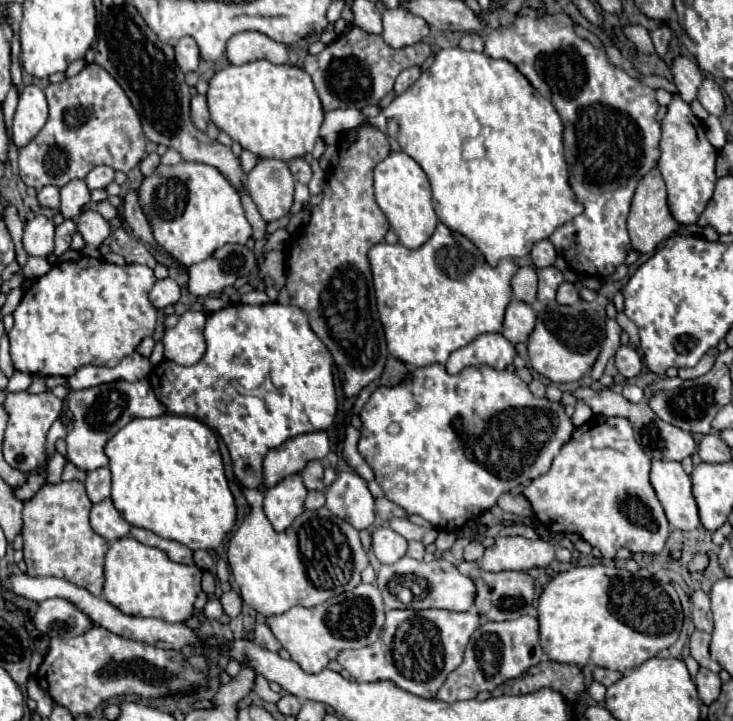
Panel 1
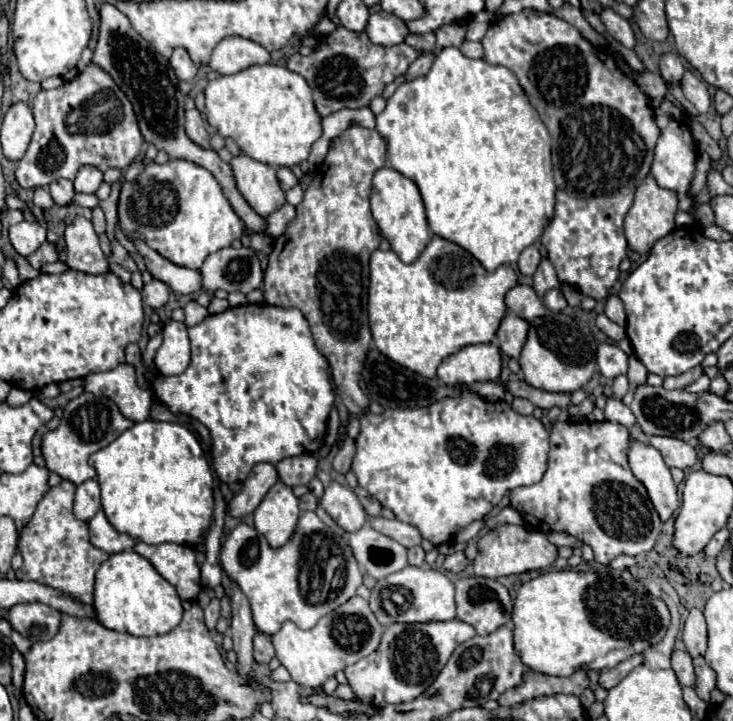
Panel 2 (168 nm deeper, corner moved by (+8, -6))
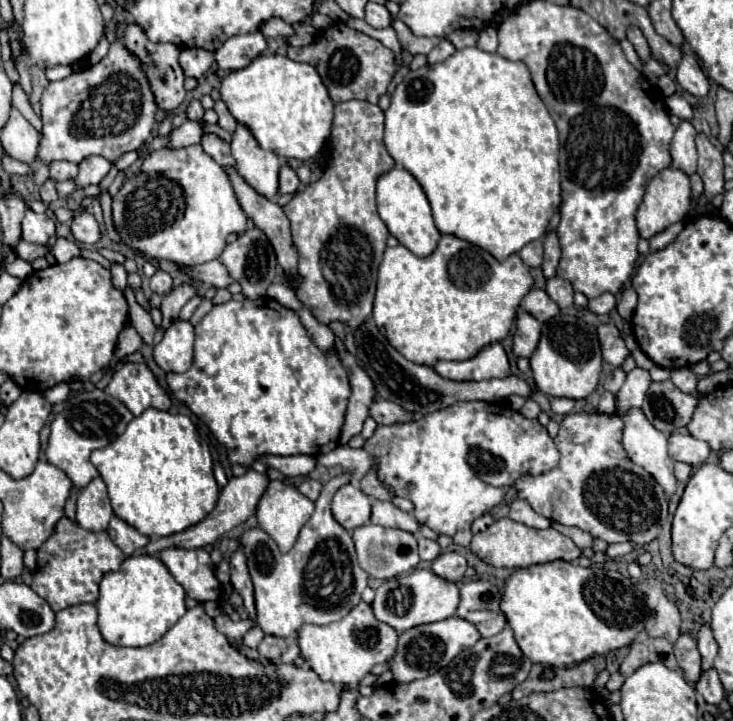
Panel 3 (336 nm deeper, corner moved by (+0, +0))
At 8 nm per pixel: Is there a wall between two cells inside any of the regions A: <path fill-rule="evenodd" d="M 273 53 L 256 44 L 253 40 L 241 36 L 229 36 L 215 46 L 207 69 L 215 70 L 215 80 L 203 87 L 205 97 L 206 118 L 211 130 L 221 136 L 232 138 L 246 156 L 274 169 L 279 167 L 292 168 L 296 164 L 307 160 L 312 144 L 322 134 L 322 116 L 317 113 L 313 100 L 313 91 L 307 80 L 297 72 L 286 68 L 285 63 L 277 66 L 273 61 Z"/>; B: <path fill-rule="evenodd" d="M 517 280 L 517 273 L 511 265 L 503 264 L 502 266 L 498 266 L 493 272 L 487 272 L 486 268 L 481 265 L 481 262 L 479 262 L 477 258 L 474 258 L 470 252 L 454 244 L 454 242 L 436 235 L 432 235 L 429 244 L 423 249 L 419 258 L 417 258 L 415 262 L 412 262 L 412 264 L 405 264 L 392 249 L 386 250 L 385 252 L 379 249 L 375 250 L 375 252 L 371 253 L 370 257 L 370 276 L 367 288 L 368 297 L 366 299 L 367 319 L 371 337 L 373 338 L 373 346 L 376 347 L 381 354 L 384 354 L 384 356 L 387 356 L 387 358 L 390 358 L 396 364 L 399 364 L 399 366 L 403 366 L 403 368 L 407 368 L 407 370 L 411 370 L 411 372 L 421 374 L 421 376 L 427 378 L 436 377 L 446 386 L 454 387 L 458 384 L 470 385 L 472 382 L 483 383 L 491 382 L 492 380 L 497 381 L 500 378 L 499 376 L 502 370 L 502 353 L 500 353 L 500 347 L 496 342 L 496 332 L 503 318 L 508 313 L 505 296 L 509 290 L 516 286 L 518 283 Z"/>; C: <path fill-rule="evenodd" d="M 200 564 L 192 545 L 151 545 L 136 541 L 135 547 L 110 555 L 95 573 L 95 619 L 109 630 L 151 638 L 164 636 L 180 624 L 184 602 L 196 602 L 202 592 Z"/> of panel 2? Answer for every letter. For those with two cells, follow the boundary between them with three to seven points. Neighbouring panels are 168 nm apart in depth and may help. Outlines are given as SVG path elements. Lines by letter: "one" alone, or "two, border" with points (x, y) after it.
A: two, border (273, 61), (250, 65), (235, 73), (215, 75)
B: two, border (495, 342), (464, 345), (438, 366), (435, 373), (436, 376)
C: two, border (131, 549), (142, 555), (174, 588), (182, 603)

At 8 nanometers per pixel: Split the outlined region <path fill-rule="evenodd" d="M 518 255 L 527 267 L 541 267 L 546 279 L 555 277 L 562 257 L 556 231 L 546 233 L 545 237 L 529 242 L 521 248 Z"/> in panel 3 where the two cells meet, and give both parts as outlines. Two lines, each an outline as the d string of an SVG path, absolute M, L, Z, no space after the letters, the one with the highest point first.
M556 231L546 233L544 239L544 256L543 263L540 266L543 271L543 276L546 279L556 276L556 270L559 267L559 262L562 257L562 251L559 245L559 239L557 239Z
M539 238L537 240L533 240L533 242L529 242L529 244L521 248L518 255L527 267L542 266L544 256L544 239Z

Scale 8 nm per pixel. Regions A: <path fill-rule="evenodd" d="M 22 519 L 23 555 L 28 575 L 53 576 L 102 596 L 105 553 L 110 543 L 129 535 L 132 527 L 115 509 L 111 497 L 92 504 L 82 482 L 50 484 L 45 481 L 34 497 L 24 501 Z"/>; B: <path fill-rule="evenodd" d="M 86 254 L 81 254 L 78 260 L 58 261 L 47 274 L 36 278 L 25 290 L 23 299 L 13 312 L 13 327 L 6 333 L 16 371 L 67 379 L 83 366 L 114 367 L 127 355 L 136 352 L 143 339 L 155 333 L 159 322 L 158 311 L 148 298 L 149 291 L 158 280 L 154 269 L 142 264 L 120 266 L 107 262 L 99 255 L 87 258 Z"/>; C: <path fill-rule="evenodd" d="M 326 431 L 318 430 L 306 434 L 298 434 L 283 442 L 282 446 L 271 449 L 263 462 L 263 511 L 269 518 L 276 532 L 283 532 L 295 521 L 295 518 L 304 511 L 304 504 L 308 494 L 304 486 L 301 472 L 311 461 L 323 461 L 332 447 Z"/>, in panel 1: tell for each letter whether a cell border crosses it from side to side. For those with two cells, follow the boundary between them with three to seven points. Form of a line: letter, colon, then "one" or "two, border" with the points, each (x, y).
A: two, border (92, 504), (89, 511), (90, 525), (109, 543)
B: one
C: two, border (299, 473), (291, 473), (263, 489)

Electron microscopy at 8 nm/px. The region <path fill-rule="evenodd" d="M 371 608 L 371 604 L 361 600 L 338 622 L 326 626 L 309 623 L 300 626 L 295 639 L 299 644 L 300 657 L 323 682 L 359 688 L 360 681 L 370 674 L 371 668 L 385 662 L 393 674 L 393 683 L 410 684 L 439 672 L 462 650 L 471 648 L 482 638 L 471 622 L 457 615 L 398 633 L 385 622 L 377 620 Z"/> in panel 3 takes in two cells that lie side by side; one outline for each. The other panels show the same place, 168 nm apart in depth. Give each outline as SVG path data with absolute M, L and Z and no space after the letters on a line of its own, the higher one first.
M361 600L338 622L326 626L309 623L300 626L295 639L299 644L300 657L323 682L359 688L360 681L370 674L371 668L388 662L395 654L398 632L377 620L371 608L371 604Z
M457 615L440 620L440 622L421 624L405 632L400 632L398 633L395 654L386 662L387 666L389 666L389 671L393 674L392 682L406 685L413 681L431 677L432 674L448 666L462 650L471 648L481 638L479 630L476 630L471 622L464 618L459 618Z

